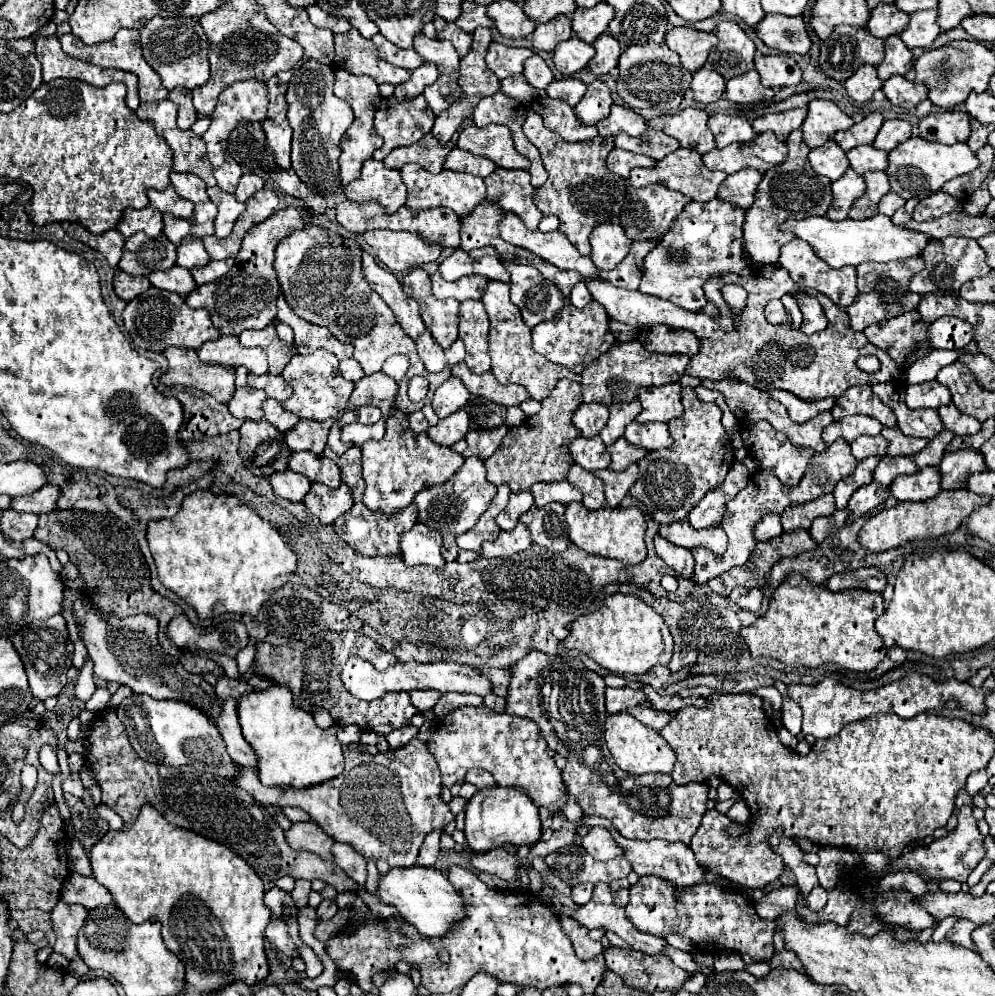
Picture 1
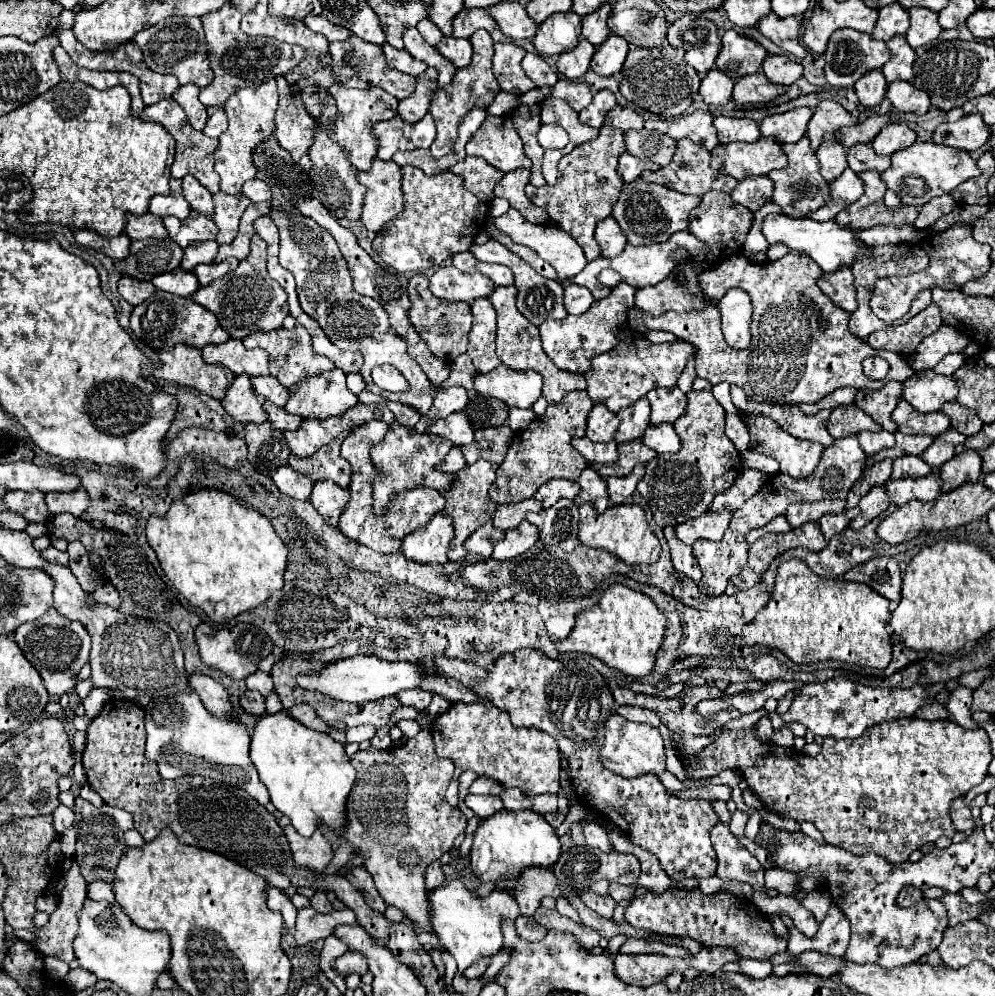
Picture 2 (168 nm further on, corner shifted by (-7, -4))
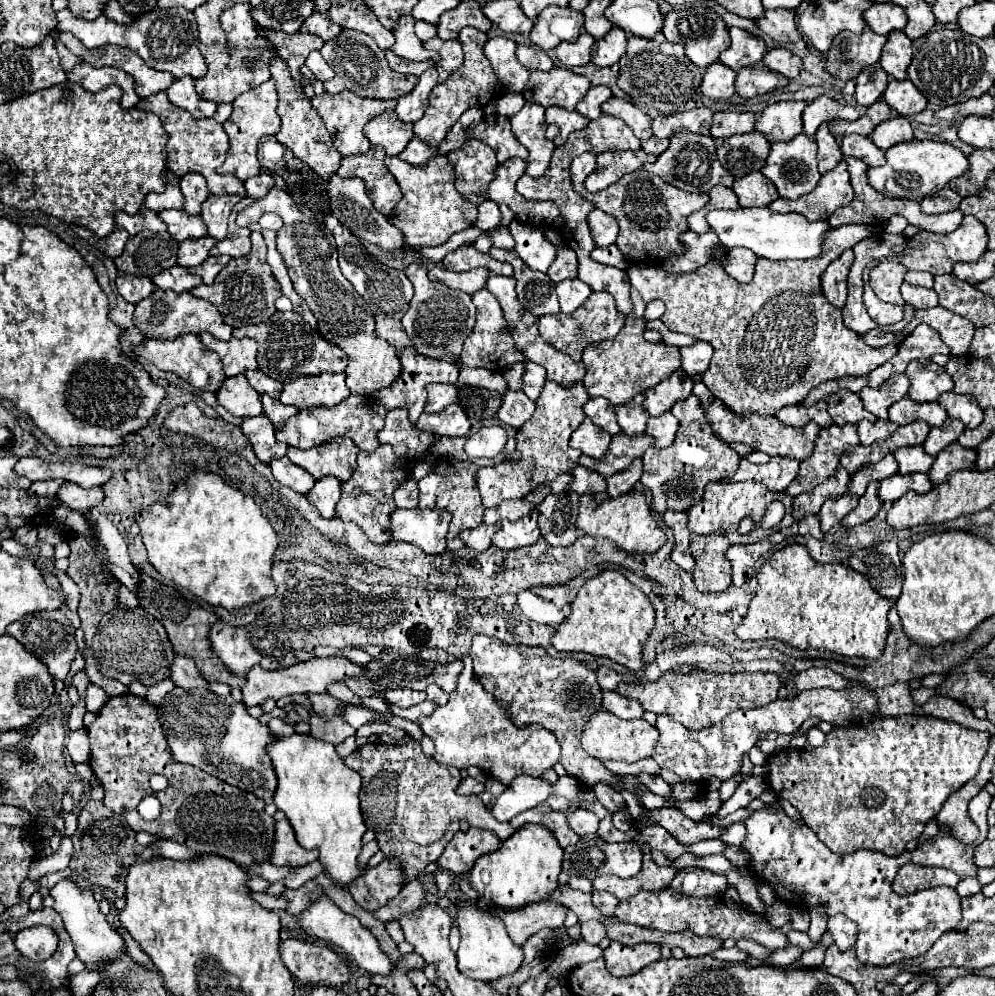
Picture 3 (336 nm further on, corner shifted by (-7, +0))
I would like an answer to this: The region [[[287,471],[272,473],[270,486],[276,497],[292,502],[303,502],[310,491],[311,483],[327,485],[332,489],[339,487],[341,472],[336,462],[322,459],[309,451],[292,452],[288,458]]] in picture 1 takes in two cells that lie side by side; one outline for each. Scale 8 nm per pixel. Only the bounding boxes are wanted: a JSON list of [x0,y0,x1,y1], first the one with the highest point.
[[288,451,340,489],[269,468,311,502]]

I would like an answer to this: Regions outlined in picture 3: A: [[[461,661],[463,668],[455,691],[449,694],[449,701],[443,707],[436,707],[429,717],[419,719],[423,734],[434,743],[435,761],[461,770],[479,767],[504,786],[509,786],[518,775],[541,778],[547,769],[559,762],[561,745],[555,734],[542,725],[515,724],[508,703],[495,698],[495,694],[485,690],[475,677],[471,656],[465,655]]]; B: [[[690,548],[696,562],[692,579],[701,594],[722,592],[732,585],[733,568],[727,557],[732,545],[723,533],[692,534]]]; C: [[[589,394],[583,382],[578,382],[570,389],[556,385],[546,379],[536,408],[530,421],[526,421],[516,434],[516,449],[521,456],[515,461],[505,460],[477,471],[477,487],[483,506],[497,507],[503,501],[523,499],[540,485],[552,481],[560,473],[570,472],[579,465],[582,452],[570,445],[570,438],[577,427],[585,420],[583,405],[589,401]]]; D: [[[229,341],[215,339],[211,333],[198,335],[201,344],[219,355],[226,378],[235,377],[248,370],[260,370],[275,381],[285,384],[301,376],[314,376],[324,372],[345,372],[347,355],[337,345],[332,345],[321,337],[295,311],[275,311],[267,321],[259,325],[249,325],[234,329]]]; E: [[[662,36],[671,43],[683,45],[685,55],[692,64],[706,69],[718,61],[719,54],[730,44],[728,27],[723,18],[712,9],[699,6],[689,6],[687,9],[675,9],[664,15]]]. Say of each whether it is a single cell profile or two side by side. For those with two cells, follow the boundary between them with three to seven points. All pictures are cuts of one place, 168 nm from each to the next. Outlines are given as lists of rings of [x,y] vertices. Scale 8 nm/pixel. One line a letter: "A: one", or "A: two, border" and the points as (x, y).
A: one
B: one
C: one
D: two, border (233, 338), (250, 337), (257, 344), (256, 360), (258, 369)
E: one

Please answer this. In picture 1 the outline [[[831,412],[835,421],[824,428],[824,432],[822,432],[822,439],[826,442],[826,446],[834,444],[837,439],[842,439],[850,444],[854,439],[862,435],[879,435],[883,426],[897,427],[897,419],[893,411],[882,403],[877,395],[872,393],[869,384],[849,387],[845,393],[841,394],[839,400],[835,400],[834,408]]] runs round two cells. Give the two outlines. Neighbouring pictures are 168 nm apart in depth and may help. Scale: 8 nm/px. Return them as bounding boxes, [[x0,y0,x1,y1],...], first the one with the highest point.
[[831,384,897,427],[822,415,883,445]]

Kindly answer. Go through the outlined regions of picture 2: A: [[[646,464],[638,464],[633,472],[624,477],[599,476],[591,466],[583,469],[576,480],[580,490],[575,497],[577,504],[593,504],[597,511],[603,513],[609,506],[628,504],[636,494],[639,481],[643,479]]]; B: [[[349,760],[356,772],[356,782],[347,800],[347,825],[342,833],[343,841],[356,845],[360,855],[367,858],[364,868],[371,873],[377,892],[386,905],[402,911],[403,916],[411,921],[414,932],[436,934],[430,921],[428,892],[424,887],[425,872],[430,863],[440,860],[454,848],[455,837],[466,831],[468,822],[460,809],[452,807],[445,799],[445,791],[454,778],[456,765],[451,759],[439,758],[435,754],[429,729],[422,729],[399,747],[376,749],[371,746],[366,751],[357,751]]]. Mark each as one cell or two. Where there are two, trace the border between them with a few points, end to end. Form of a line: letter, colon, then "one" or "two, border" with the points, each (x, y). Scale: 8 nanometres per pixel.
A: two, border (606, 478), (606, 490), (610, 505)
B: one

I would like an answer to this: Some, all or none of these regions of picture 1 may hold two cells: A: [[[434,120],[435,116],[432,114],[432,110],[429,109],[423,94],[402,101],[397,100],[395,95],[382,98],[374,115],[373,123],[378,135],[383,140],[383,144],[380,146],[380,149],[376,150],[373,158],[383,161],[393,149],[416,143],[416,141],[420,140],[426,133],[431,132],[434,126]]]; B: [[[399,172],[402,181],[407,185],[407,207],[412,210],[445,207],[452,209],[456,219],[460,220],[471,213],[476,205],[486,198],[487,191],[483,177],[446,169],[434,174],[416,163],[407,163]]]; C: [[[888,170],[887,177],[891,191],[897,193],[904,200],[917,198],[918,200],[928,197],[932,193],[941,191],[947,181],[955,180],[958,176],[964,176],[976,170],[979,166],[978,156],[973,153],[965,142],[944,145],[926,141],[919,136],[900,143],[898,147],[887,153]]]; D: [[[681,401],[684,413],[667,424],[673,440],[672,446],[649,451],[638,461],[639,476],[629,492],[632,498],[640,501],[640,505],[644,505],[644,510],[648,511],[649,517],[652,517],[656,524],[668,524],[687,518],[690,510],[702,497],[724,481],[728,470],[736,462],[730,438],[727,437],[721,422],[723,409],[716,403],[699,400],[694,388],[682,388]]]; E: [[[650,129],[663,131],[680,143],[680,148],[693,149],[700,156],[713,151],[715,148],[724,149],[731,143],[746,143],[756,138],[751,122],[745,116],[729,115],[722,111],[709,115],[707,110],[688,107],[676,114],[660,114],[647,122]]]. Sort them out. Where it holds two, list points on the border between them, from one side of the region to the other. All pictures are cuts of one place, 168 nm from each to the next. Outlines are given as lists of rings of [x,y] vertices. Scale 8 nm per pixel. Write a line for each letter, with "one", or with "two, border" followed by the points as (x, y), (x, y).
A: one
B: one
C: one
D: one
E: two, border (710, 115), (706, 124), (713, 135), (717, 147)

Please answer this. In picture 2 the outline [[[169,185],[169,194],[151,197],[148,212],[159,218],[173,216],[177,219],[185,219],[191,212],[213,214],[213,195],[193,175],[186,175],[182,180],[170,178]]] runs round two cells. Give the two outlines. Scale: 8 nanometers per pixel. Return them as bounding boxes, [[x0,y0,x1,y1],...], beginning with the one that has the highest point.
[[182,175,213,216],[148,178,192,219]]

